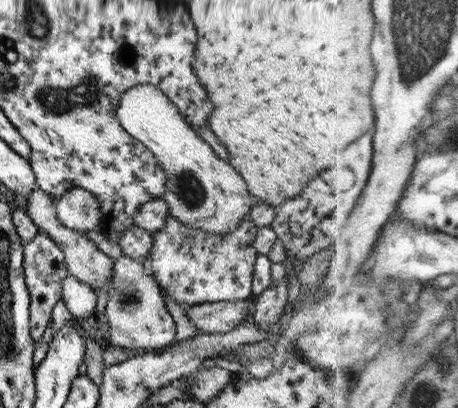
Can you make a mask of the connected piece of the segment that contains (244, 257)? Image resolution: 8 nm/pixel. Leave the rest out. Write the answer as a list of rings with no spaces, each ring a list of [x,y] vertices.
[[[166,214],[164,225],[151,234],[150,256],[147,268],[155,283],[181,306],[195,306],[252,296],[252,266],[258,255],[251,246],[255,240],[256,226],[248,216],[226,236],[190,228]]]

